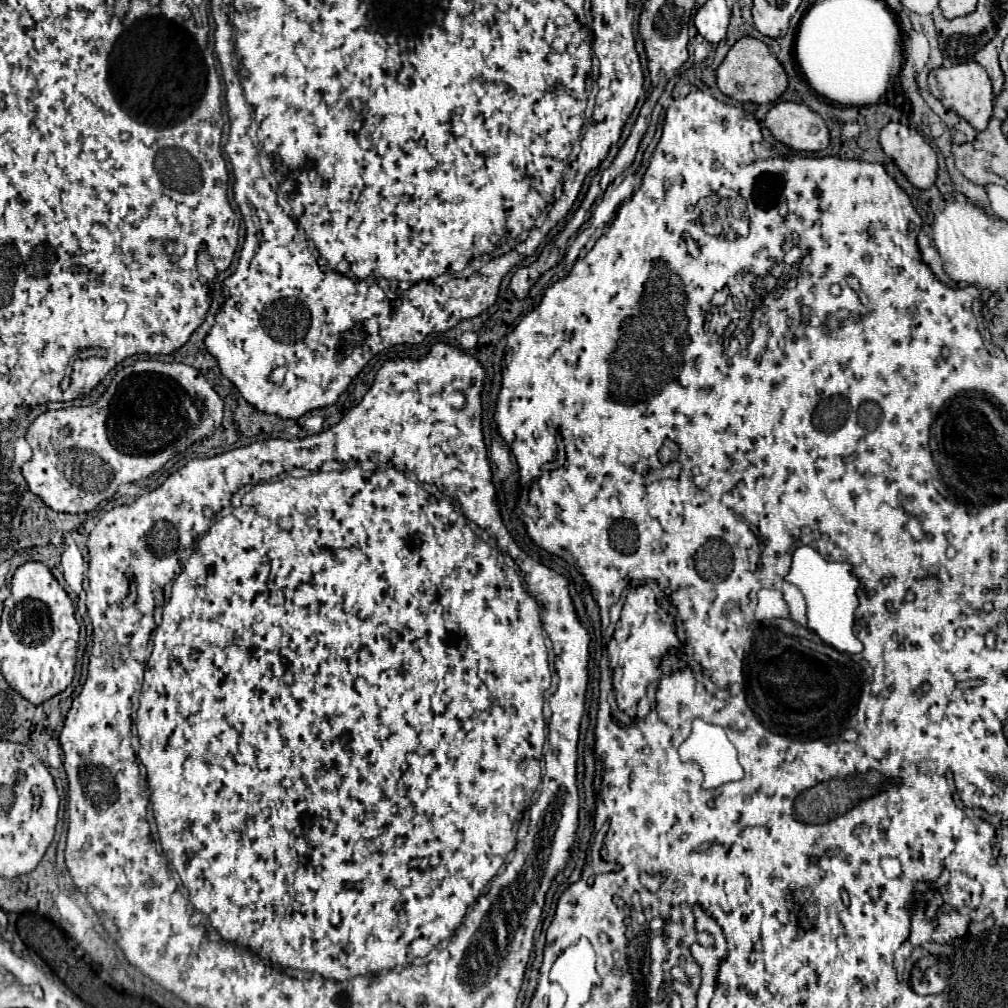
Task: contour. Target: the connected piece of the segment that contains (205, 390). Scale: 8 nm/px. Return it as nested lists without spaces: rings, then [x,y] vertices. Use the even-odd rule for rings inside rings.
[[[137,361],[135,365],[131,367],[123,367],[111,381],[109,389],[101,395],[101,399],[91,405],[91,407],[69,407],[69,409],[61,409],[61,411],[47,411],[43,415],[39,415],[35,419],[35,423],[29,427],[27,431],[27,441],[31,443],[31,449],[33,449],[33,459],[29,463],[25,463],[21,469],[23,469],[23,477],[29,485],[29,489],[39,495],[43,499],[43,503],[47,503],[47,507],[51,507],[53,511],[63,511],[63,513],[87,513],[87,511],[93,511],[103,499],[115,495],[115,491],[125,485],[125,483],[133,483],[133,481],[139,481],[139,479],[147,479],[149,475],[153,475],[155,471],[159,471],[173,455],[181,453],[185,447],[189,447],[193,441],[197,441],[199,437],[211,437],[213,431],[221,425],[223,421],[223,399],[219,397],[219,393],[213,389],[213,385],[205,379],[205,375],[201,375],[197,369],[189,367],[189,365],[183,365],[183,363],[163,363],[163,361]]]

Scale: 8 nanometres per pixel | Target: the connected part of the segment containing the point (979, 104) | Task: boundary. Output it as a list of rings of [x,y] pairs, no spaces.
[[[961,63],[953,67],[941,67],[935,71],[935,75],[941,89],[941,103],[949,111],[955,111],[959,117],[963,117],[973,129],[985,131],[991,119],[991,109],[993,109],[993,99],[995,99],[987,71],[979,67],[979,63]]]

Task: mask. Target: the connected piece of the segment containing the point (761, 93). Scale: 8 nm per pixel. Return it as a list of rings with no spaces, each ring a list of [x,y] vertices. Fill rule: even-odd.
[[[743,37],[729,49],[727,57],[719,65],[717,85],[723,95],[729,95],[741,103],[751,101],[751,103],[765,105],[765,103],[777,101],[787,91],[789,79],[783,65],[771,55],[769,47],[763,41],[755,37]]]

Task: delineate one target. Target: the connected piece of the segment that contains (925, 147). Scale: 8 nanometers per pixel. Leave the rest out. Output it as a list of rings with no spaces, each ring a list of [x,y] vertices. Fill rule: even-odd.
[[[891,121],[881,129],[879,143],[915,187],[929,189],[935,183],[937,153],[915,129]]]

